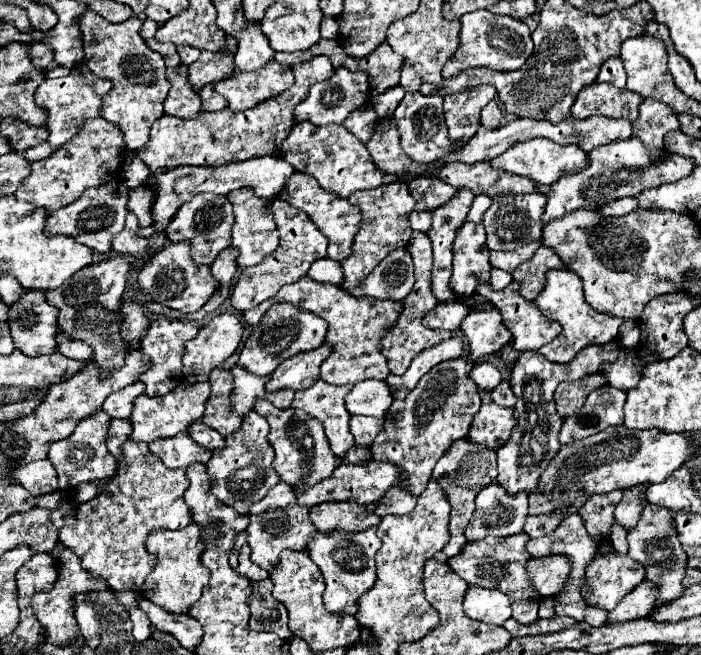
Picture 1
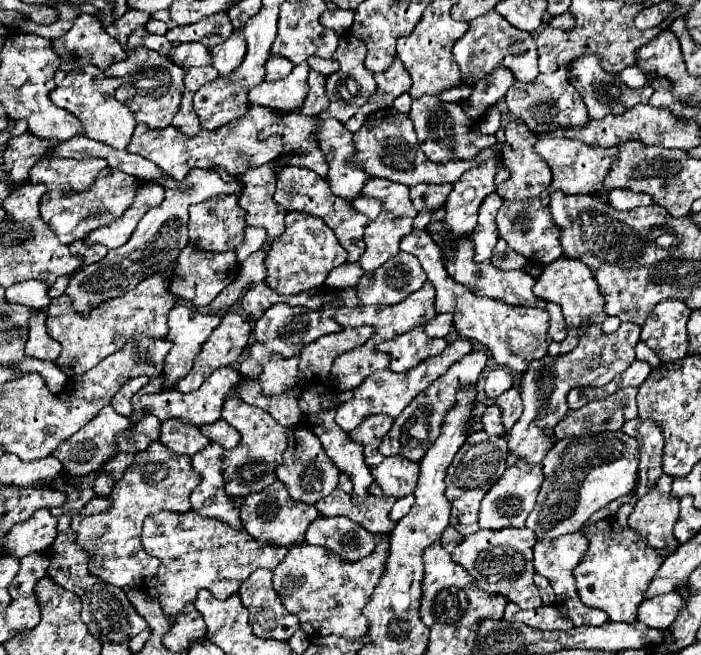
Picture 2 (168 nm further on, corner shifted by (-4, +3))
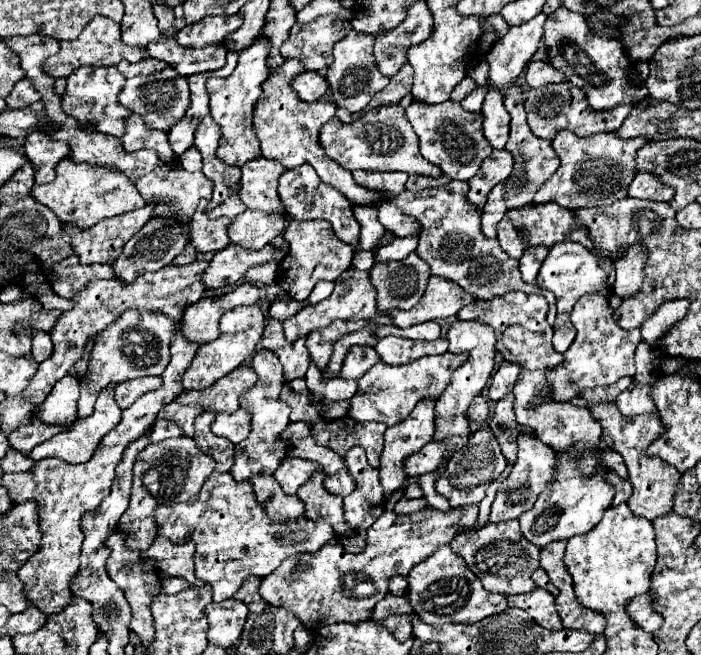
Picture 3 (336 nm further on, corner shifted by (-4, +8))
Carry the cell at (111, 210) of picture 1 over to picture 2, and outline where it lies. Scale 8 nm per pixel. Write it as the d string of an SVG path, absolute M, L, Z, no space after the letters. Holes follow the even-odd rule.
M106 167L96 175L90 189L86 189L82 193L76 193L76 191L68 193L66 189L58 189L58 187L48 191L40 199L40 215L42 215L44 223L48 223L54 229L58 239L64 245L70 245L78 239L84 239L94 229L104 227L110 221L118 219L128 207L132 207L138 187L140 187L140 179L136 179L132 175L126 175L118 169Z

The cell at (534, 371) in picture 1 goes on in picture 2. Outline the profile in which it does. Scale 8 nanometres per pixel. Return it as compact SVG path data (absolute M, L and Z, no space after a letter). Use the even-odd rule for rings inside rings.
M584 319L580 327L580 343L576 345L574 351L560 357L546 355L538 361L532 361L528 371L522 375L520 395L524 401L524 411L516 421L516 425L512 427L512 433L506 435L508 451L514 453L520 461L528 461L530 465L540 463L544 455L554 447L554 427L570 411L566 401L570 389L608 385L616 375L624 373L636 359L634 349L638 341L640 341L640 327L634 323L622 323L618 331L608 335L602 333L598 325Z

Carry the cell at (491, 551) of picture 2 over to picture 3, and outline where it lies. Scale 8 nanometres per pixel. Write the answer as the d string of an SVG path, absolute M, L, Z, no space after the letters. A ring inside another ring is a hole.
M518 520L488 524L482 530L460 534L460 536L456 536L456 540L452 540L450 546L458 556L464 558L468 568L480 578L482 586L488 592L502 592L502 594L510 596L510 594L532 592L532 588L536 588L530 574L538 568L540 548L536 548L532 542L528 542L522 536Z

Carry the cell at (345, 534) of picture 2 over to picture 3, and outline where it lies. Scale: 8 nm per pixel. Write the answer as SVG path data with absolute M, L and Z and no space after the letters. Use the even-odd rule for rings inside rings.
M324 474L314 476L298 490L298 498L306 504L304 516L308 516L308 520L312 522L328 522L336 532L338 540L356 536L356 530L348 526L344 520L342 498L326 492L322 486L322 480L324 480Z

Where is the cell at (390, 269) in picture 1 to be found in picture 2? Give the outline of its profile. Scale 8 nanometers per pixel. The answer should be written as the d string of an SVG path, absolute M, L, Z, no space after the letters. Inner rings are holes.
M400 251L380 269L364 273L356 285L362 305L396 305L426 283L420 261Z

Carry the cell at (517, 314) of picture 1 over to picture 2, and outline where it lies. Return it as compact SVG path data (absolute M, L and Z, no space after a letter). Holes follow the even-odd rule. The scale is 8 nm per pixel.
M440 205L434 213L432 213L432 219L426 227L426 231L430 233L430 237L436 241L436 245L442 249L442 259L444 259L444 267L446 267L446 273L450 279L454 279L456 283L468 287L474 295L480 295L480 297L492 297L492 299L500 299L500 301L506 301L506 303L512 303L512 305L526 305L526 307L542 307L542 309L548 309L550 313L550 329L548 329L548 335L554 339L554 341L562 341L566 337L566 323L562 319L562 313L560 313L560 307L556 303L550 303L550 301L544 301L540 297L536 297L532 293L532 287L536 281L532 281L532 277L528 277L526 271L502 271L498 267L492 265L492 261L474 261L474 245L470 241L468 235L464 237L452 237L450 241L450 231L444 227L444 205Z

